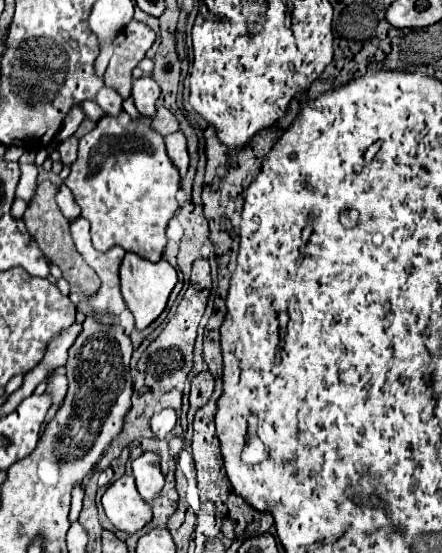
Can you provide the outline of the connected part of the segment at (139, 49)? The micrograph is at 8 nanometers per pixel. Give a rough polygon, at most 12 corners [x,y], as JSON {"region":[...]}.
{"region":[[132,19],[114,39],[104,85],[130,97],[156,33]]}

